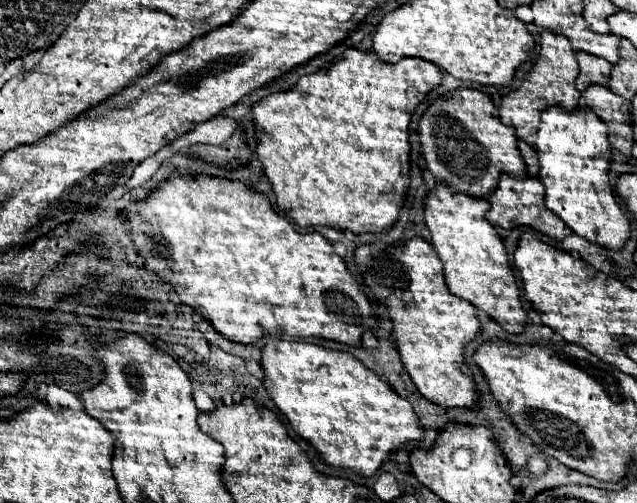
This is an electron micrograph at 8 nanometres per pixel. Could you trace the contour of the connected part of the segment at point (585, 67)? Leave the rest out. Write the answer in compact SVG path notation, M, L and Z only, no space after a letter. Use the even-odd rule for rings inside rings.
M576 53L578 65L580 65L580 75L576 79L576 89L584 91L590 85L604 85L610 81L612 65L606 63L606 59L598 59L594 55L586 53Z

